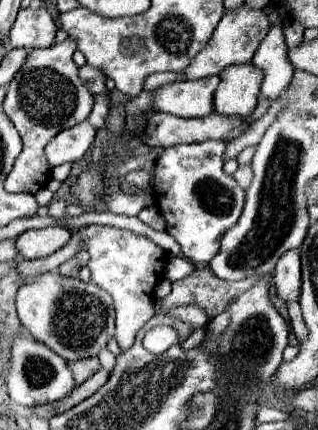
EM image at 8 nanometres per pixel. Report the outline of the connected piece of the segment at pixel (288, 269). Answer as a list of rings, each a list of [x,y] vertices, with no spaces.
[[[295,249],[285,253],[279,259],[279,263],[275,267],[273,283],[275,283],[277,297],[283,299],[285,303],[291,303],[291,301],[299,299],[299,293],[301,293],[301,269],[299,269],[299,253]]]

